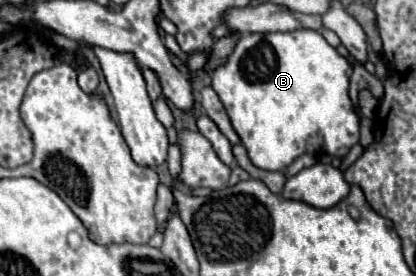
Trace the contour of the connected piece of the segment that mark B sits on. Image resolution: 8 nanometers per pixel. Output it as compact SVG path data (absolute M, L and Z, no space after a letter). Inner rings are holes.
M296 29L286 33L250 33L242 35L226 63L212 71L212 89L224 103L232 127L248 149L252 163L266 171L284 171L302 153L324 151L332 157L346 157L350 147L360 141L360 119L348 97L350 75L350 63L328 45L320 31Z

